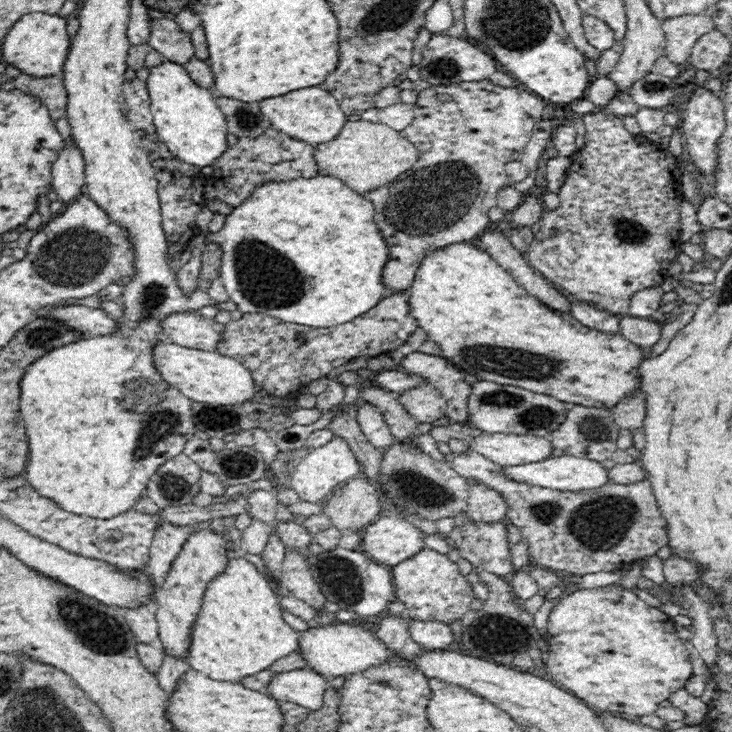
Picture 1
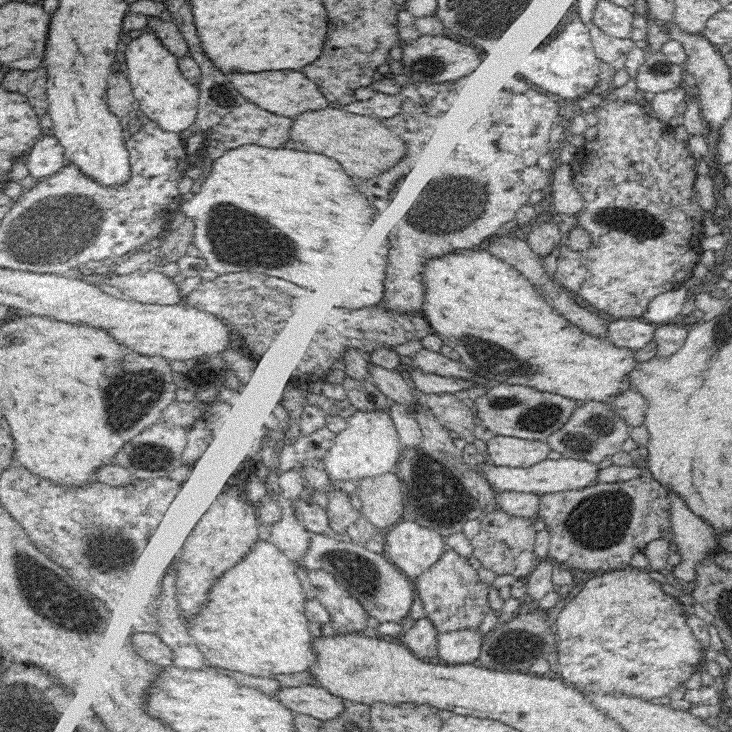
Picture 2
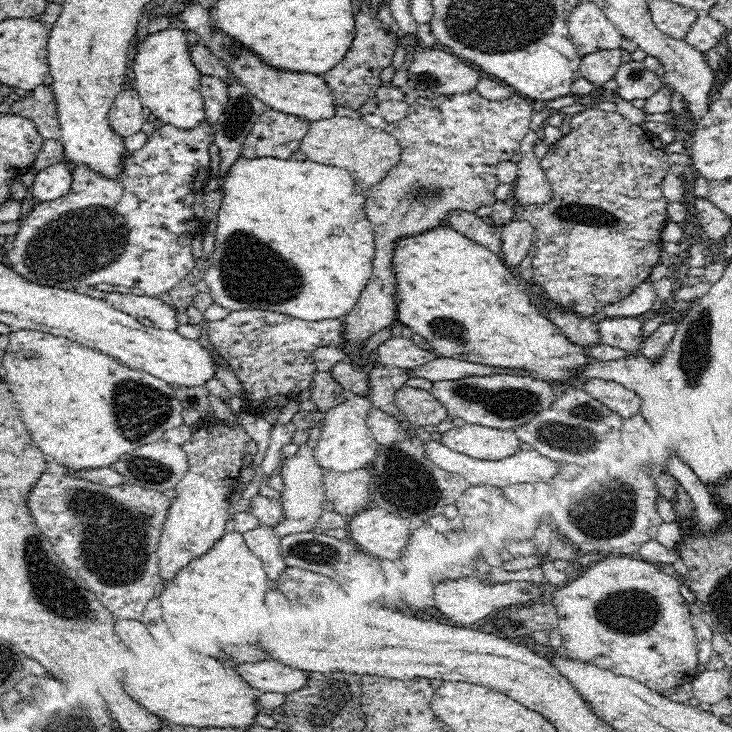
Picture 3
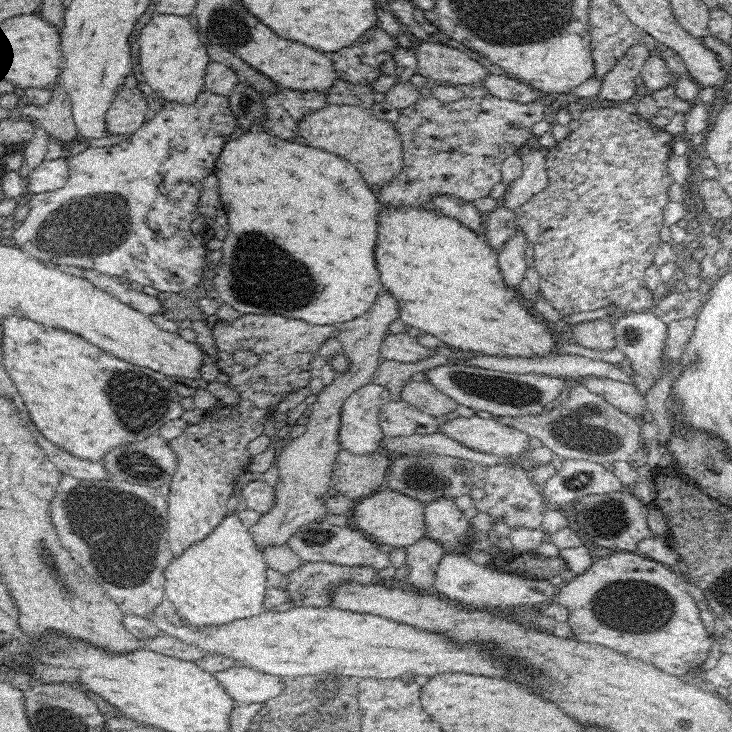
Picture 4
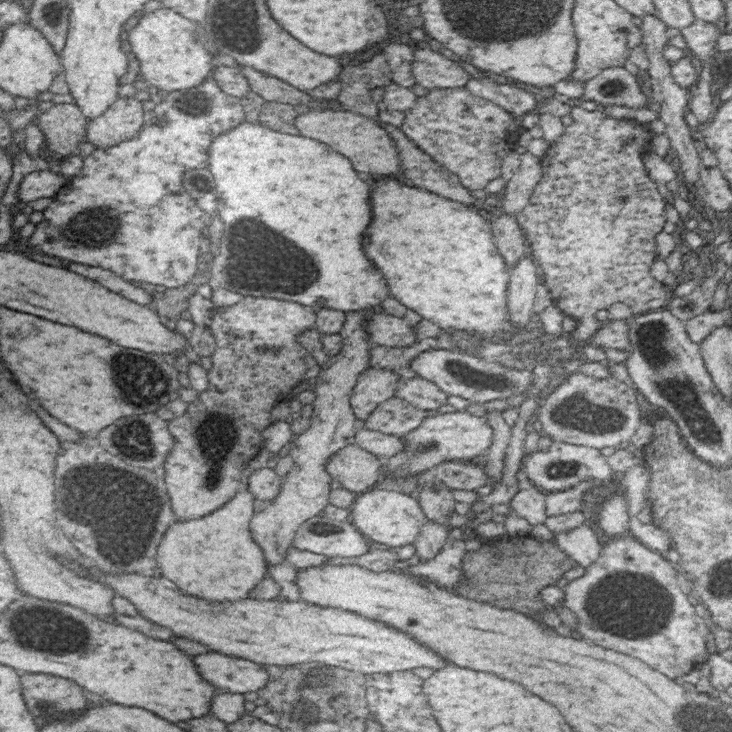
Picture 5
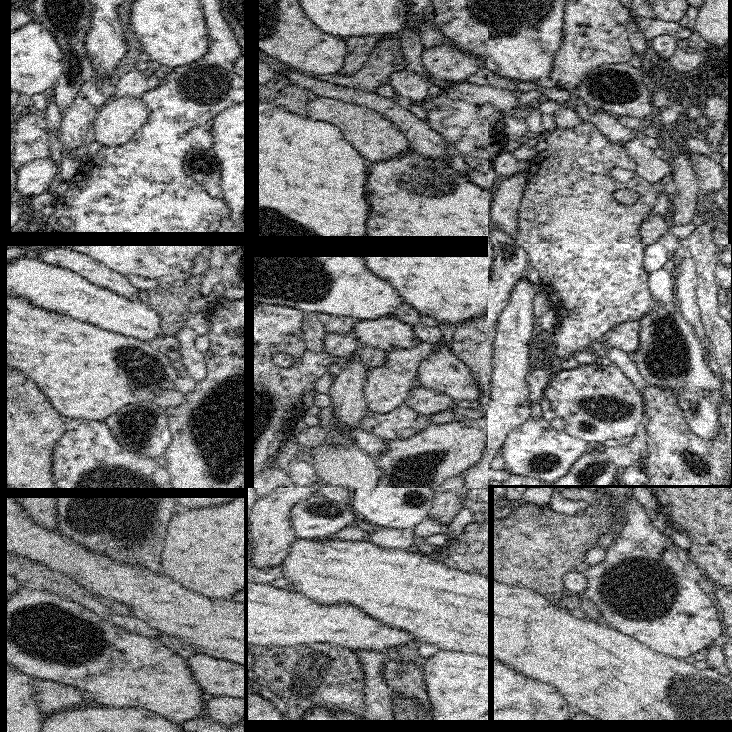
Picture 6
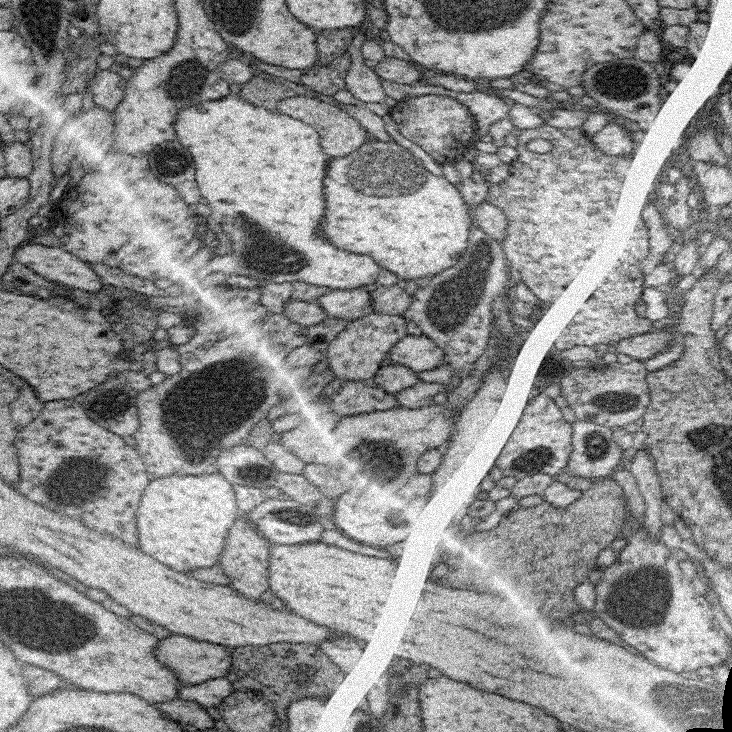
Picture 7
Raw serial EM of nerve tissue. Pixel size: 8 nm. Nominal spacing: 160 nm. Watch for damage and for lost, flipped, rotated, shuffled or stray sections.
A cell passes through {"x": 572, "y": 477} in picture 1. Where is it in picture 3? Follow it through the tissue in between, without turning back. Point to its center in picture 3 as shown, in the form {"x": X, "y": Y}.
{"x": 529, "y": 466}

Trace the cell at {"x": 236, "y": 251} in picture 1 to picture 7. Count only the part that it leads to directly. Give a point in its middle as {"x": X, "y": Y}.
{"x": 267, "y": 175}

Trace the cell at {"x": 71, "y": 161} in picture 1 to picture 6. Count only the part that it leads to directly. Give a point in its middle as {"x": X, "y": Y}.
{"x": 34, "y": 180}

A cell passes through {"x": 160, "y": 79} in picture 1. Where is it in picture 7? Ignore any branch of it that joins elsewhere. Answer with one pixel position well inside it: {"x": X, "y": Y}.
{"x": 137, "y": 14}

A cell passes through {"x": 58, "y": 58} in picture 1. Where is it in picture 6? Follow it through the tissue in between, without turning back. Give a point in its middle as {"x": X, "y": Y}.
{"x": 29, "y": 61}

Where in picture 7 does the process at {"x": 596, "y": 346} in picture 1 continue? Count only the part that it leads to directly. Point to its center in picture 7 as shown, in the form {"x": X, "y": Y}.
{"x": 416, "y": 235}

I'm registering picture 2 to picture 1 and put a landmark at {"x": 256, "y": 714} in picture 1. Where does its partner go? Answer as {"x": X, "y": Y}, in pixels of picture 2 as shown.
{"x": 285, "y": 728}

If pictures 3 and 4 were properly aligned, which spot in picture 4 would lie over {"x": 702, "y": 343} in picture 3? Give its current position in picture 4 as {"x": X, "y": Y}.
{"x": 704, "y": 344}

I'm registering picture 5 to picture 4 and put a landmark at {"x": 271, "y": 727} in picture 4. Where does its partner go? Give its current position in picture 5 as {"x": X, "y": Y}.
{"x": 269, "y": 720}

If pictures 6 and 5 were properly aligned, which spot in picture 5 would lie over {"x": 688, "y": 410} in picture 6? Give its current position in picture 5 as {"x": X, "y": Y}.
{"x": 690, "y": 414}

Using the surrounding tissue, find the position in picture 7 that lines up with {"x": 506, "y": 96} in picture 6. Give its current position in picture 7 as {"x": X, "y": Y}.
{"x": 481, "y": 96}

